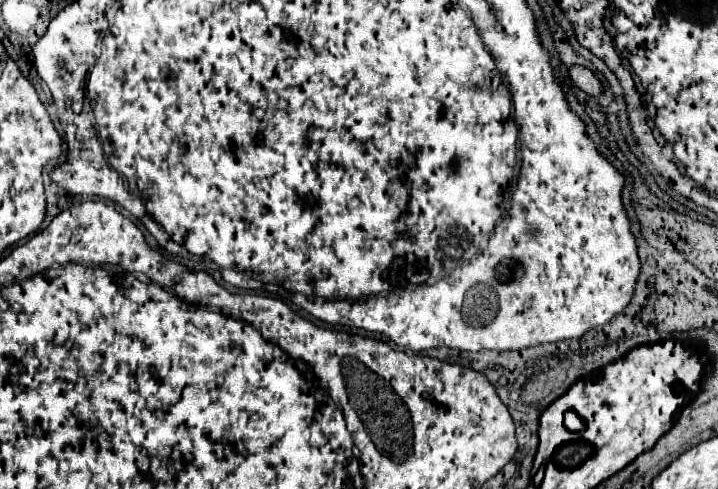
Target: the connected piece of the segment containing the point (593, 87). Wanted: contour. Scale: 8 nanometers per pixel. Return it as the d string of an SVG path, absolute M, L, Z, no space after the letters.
M576 64L570 66L568 68L568 78L570 78L572 86L580 88L586 94L592 94L592 96L600 96L602 94L600 80L592 74L592 70L588 70L584 66L576 66Z

